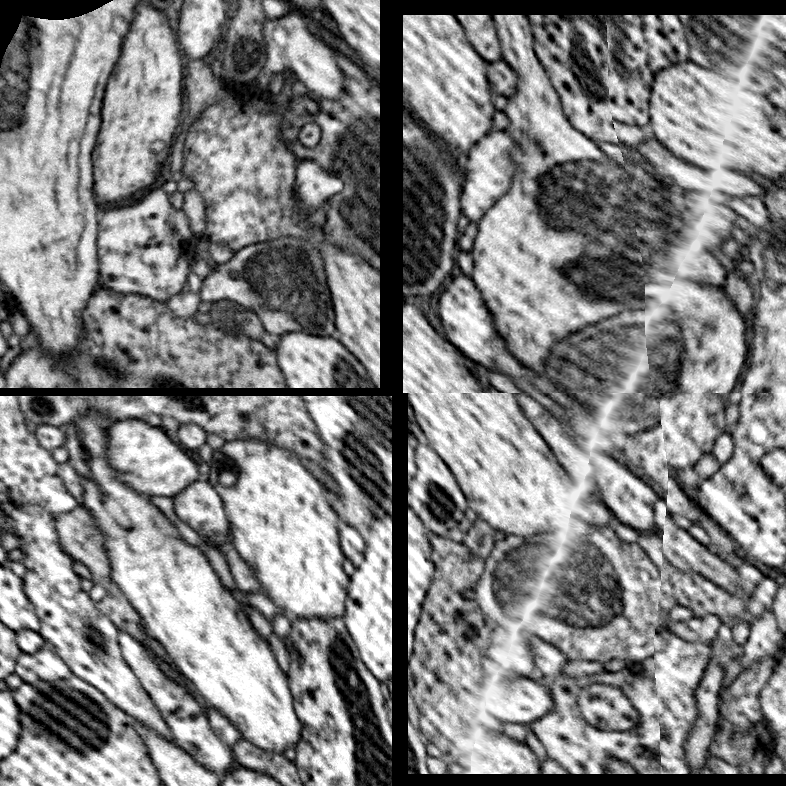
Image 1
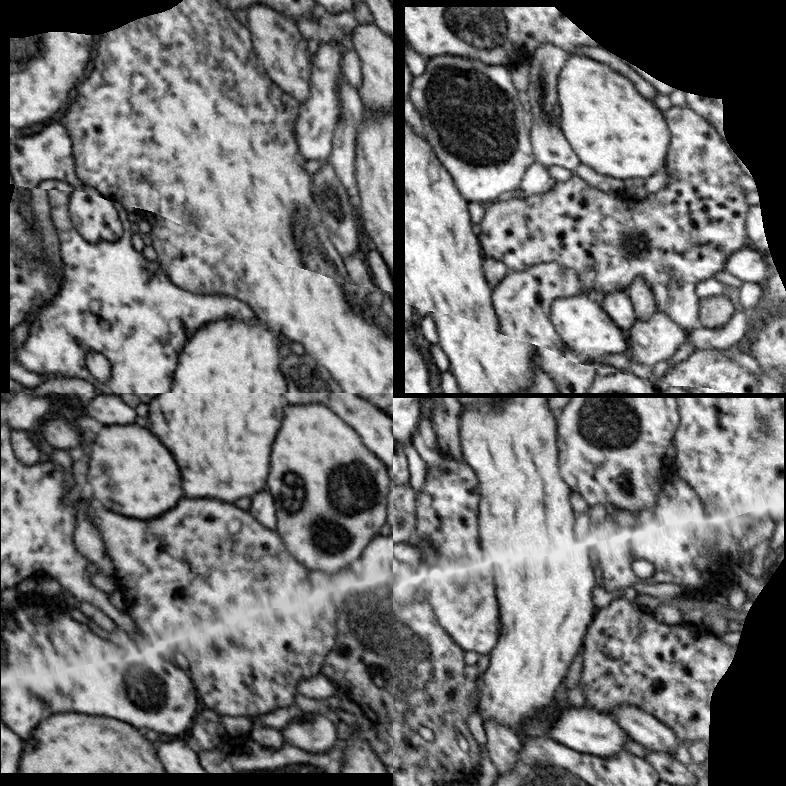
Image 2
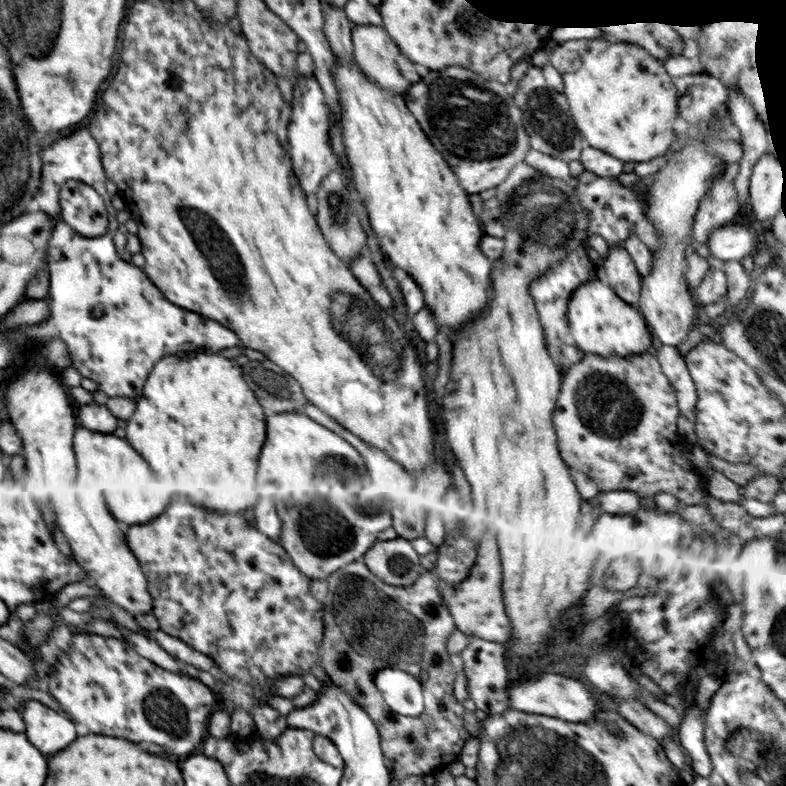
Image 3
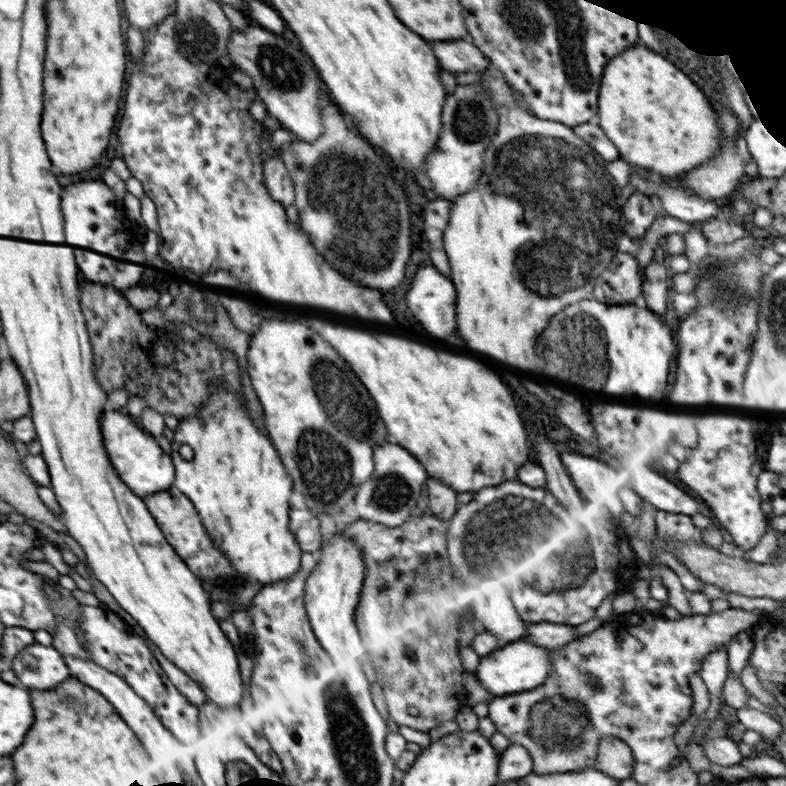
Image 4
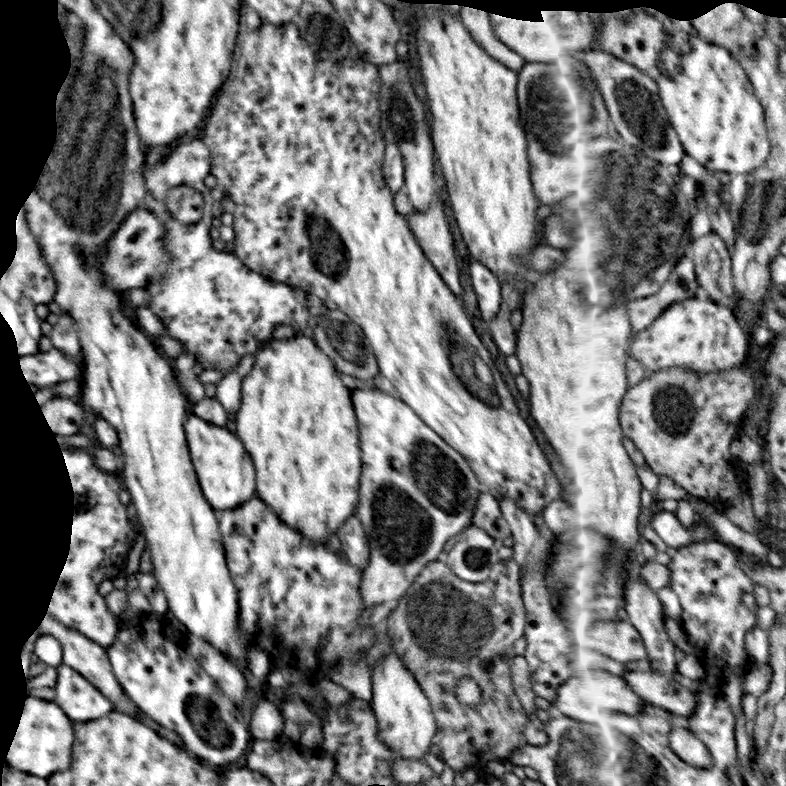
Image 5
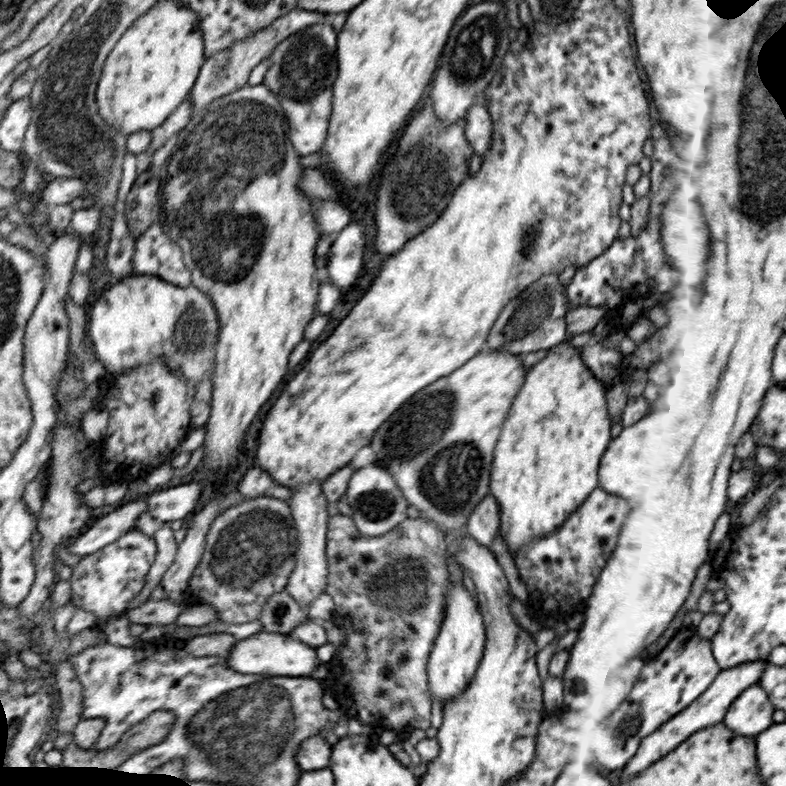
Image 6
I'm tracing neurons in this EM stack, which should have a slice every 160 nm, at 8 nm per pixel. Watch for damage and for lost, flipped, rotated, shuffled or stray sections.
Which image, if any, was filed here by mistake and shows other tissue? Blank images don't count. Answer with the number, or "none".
none

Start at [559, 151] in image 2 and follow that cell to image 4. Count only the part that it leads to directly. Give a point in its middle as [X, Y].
[459, 55]

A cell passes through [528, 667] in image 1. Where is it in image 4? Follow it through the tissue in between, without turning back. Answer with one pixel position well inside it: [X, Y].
[492, 606]

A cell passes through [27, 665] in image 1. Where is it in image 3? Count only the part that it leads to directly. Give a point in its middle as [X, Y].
[50, 731]

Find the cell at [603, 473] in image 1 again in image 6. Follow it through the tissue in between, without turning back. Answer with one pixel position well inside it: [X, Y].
[175, 504]

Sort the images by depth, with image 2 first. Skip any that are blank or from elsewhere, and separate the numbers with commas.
2, 3, 5, 6, 4, 1

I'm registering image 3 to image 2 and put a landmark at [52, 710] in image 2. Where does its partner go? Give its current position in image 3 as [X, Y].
[83, 733]

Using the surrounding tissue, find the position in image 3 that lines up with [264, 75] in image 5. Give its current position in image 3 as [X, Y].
[154, 67]

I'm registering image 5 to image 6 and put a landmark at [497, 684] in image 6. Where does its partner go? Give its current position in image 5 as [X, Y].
[357, 712]

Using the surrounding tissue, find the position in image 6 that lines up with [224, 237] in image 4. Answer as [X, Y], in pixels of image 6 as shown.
[548, 211]

